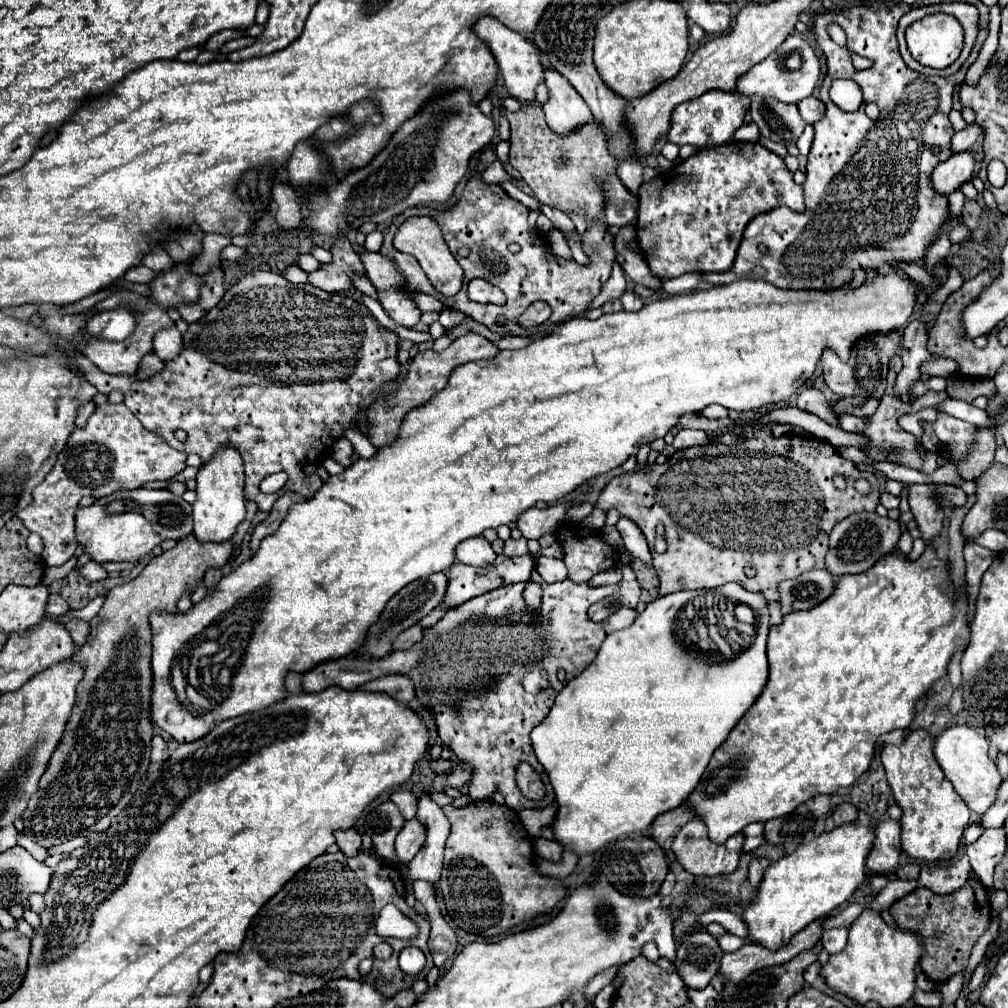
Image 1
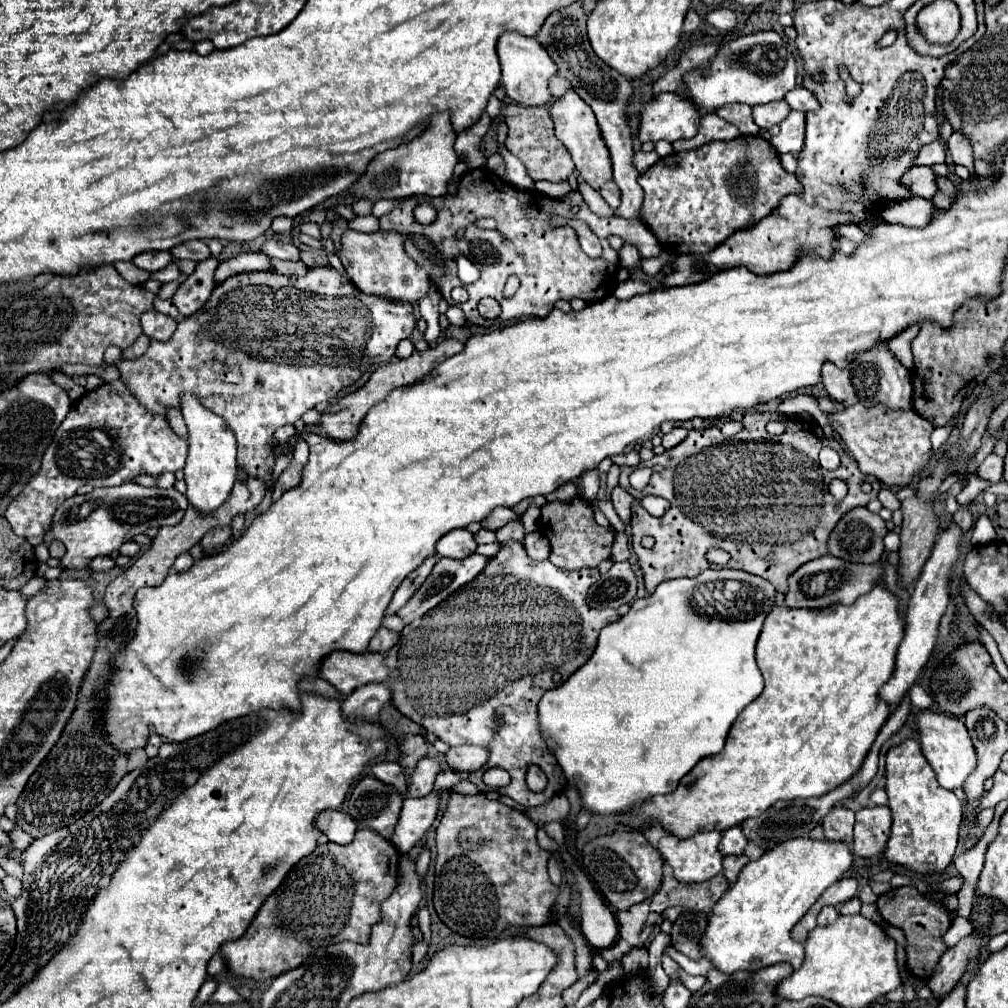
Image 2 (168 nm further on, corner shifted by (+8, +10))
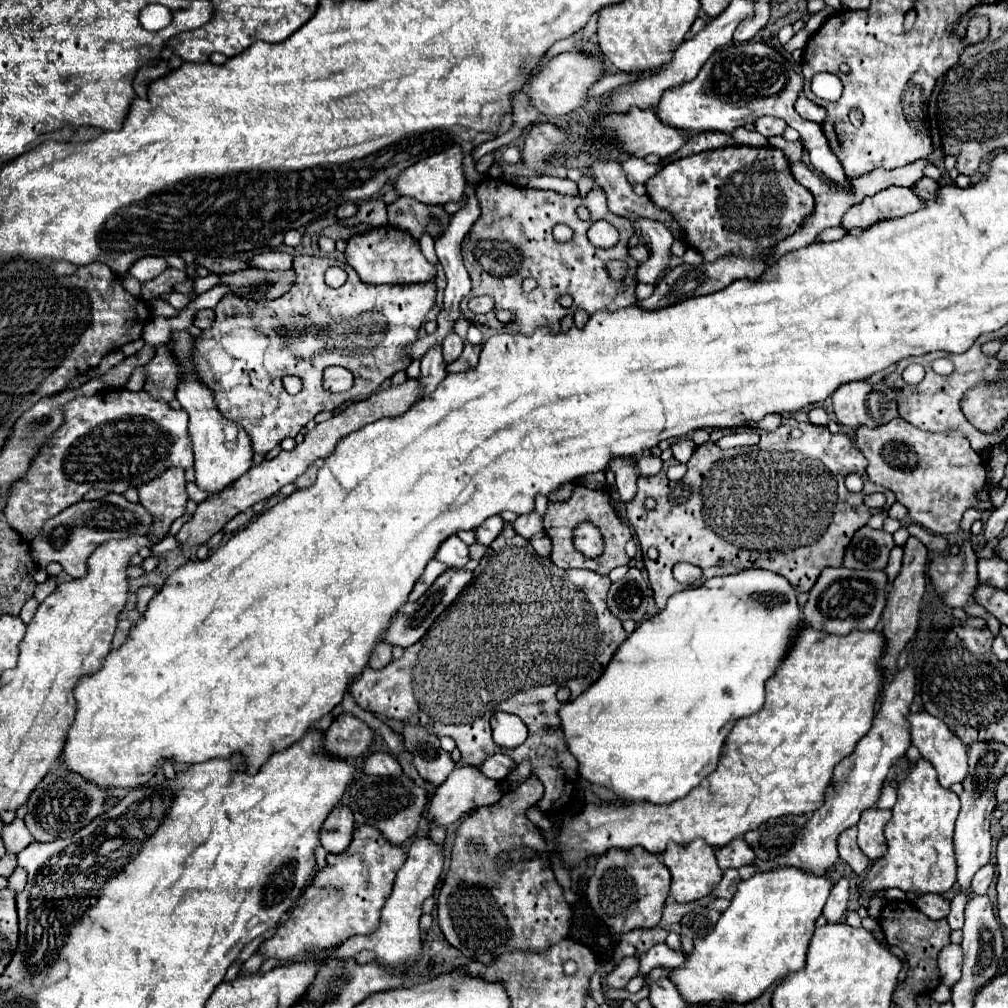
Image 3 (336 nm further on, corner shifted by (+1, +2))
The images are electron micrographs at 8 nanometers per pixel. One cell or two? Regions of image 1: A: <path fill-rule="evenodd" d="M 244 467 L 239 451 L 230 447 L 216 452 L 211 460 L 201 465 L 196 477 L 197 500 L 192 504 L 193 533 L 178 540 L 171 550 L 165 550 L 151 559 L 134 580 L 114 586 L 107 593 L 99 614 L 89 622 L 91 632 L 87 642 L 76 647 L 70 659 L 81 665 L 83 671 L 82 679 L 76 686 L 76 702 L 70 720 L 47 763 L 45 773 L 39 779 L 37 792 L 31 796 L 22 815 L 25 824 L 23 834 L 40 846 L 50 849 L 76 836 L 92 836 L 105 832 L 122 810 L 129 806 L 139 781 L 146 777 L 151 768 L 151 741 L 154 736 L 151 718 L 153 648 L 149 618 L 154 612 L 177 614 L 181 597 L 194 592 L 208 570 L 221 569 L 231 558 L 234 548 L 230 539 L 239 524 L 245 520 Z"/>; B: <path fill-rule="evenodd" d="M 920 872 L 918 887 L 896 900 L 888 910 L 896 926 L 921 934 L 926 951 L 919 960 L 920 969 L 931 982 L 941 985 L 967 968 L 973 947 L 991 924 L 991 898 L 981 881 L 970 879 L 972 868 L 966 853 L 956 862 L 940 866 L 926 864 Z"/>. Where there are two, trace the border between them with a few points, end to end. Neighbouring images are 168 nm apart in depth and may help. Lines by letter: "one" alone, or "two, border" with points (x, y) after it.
A: two, border (193, 533), (192, 535), (201, 542), (229, 541)
B: two, border (969, 879), (961, 887), (948, 893), (936, 893), (923, 885), (918, 886)

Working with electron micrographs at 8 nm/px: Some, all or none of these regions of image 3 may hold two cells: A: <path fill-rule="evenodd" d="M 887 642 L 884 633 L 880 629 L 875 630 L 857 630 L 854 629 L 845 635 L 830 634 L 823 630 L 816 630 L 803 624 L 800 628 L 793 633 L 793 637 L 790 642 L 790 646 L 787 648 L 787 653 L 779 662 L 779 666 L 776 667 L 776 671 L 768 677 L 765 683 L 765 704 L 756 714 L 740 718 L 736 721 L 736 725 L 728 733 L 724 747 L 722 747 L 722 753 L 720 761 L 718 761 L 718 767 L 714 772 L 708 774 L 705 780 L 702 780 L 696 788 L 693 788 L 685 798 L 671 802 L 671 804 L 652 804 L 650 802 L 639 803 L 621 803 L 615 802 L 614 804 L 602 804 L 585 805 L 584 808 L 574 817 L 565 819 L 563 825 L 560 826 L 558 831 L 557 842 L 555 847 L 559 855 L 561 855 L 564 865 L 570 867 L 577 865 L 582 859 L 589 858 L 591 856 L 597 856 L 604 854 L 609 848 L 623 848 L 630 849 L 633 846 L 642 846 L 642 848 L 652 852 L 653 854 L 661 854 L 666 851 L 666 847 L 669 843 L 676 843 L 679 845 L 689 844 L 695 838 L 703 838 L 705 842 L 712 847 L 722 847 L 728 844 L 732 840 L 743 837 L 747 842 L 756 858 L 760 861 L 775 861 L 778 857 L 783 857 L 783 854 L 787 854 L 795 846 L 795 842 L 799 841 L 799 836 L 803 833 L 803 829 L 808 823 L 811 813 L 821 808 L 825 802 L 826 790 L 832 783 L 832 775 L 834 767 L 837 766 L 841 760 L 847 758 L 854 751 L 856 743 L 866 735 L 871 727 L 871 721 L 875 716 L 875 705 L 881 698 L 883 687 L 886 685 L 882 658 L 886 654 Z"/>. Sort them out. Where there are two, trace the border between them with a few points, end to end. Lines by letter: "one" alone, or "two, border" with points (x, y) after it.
A: two, border (808, 816), (801, 813), (771, 818), (756, 829), (747, 831), (742, 836)

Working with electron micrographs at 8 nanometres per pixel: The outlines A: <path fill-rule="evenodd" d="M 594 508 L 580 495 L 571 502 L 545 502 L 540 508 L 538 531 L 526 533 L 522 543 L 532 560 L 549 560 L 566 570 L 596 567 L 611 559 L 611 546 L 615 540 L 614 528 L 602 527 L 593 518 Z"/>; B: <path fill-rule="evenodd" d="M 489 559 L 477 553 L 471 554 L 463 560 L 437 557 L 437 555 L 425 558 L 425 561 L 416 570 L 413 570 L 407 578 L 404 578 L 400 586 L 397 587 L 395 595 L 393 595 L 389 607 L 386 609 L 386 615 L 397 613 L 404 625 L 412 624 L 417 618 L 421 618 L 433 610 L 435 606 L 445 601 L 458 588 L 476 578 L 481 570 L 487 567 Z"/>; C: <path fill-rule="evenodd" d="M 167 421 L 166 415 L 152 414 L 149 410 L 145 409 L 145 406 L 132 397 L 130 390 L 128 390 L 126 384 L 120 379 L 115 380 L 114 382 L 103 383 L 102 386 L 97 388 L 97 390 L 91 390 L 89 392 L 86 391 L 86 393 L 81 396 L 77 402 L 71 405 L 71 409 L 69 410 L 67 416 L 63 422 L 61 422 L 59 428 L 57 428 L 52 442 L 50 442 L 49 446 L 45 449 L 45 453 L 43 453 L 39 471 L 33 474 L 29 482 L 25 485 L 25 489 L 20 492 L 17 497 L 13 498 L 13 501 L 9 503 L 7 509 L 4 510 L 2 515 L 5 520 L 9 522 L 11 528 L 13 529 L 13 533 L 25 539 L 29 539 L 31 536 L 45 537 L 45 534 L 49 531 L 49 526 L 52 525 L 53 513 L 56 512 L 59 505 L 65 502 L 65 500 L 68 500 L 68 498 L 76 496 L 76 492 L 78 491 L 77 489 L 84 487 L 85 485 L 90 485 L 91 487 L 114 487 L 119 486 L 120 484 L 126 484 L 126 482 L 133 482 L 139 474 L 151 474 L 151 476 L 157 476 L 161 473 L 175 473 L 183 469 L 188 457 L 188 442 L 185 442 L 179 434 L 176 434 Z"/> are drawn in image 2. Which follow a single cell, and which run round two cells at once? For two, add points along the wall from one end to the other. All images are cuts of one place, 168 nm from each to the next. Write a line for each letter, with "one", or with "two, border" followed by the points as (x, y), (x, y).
A: two, border (538, 531), (548, 540), (548, 559)
B: two, border (438, 557), (428, 576), (395, 612)
C: one

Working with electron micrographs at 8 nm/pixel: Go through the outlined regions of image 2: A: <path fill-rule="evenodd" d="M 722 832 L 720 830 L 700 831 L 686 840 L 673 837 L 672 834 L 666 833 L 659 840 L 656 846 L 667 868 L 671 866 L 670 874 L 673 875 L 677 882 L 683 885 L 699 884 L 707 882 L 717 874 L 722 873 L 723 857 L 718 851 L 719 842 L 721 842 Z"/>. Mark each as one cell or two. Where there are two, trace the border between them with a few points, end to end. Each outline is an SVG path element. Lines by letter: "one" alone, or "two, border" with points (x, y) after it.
A: one

